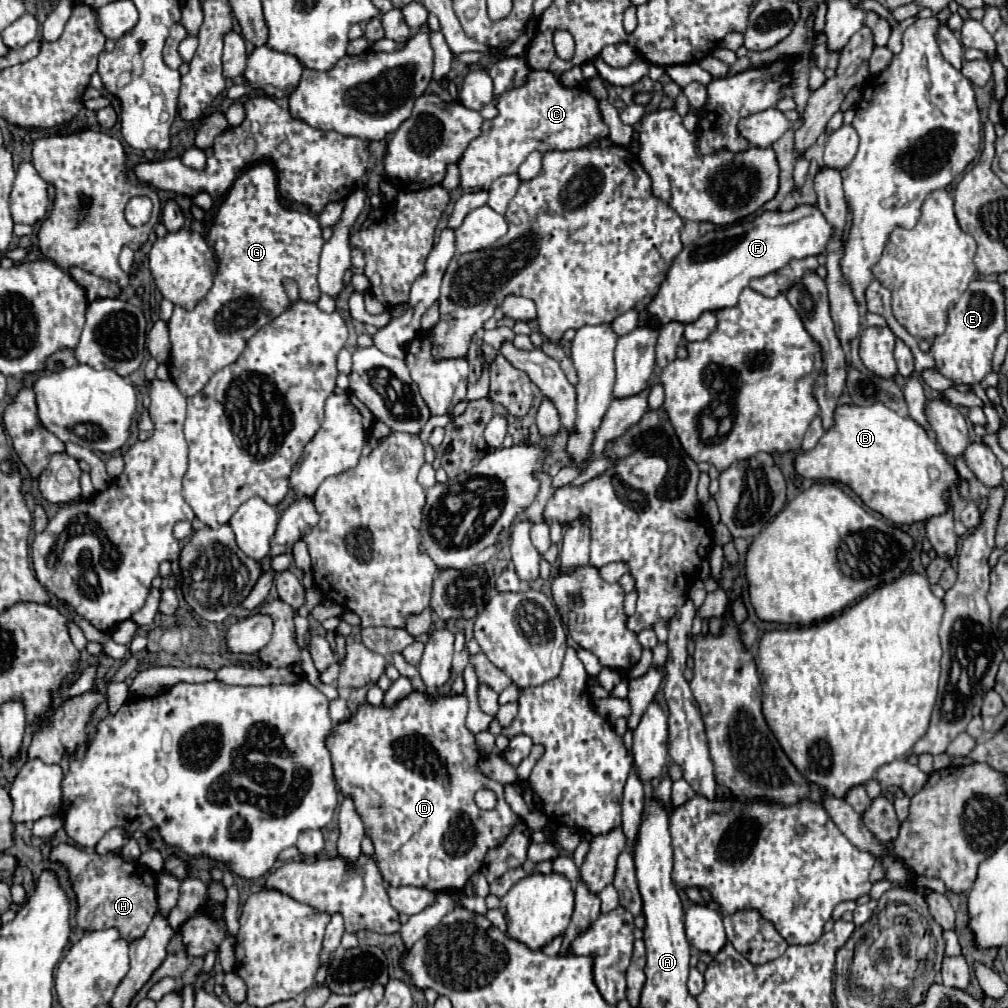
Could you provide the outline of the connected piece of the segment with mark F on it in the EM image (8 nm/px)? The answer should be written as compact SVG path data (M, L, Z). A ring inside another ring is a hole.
M800 205L792 211L764 211L748 223L714 229L684 247L674 259L664 281L660 283L658 293L640 311L638 327L662 327L672 321L688 325L706 311L734 307L738 303L738 295L750 285L752 279L780 271L792 259L820 255L826 249L830 235L832 227L826 223L818 207L810 205Z

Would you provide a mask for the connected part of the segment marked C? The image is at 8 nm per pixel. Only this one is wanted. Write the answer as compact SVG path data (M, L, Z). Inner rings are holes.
M532 71L526 85L506 91L500 97L498 111L498 117L484 121L482 135L470 143L458 161L464 191L488 189L494 179L516 173L532 151L578 149L608 137L608 127L598 113L596 99L586 89L562 87L550 71Z

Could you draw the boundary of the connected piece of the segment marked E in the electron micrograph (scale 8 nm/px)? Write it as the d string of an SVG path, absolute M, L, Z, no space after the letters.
M974 279L962 293L960 301L948 311L946 331L932 343L930 353L936 359L936 371L958 383L980 383L992 371L990 361L1000 333L1004 333L1002 289L996 281Z

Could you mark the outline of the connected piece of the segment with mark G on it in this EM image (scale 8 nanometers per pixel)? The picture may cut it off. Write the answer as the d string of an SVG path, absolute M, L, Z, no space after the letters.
M258 161L256 165L248 167L232 185L228 197L218 209L218 215L208 231L208 243L216 251L218 257L218 273L214 277L214 285L208 291L208 295L192 309L174 307L174 313L168 321L170 329L170 363L168 371L176 387L184 397L192 397L204 389L204 385L210 381L210 377L234 363L238 355L244 351L246 341L262 327L266 325L274 315L280 315L288 305L290 299L284 291L282 281L294 279L300 291L300 299L304 301L318 301L320 289L318 289L318 259L324 245L322 239L322 227L318 223L318 217L310 211L290 211L284 209L278 203L278 189L276 189L276 173L268 161Z

